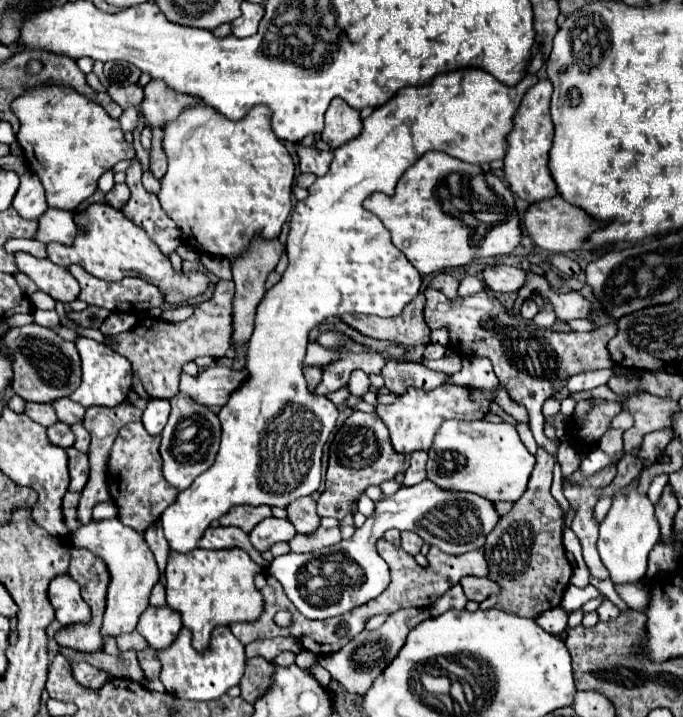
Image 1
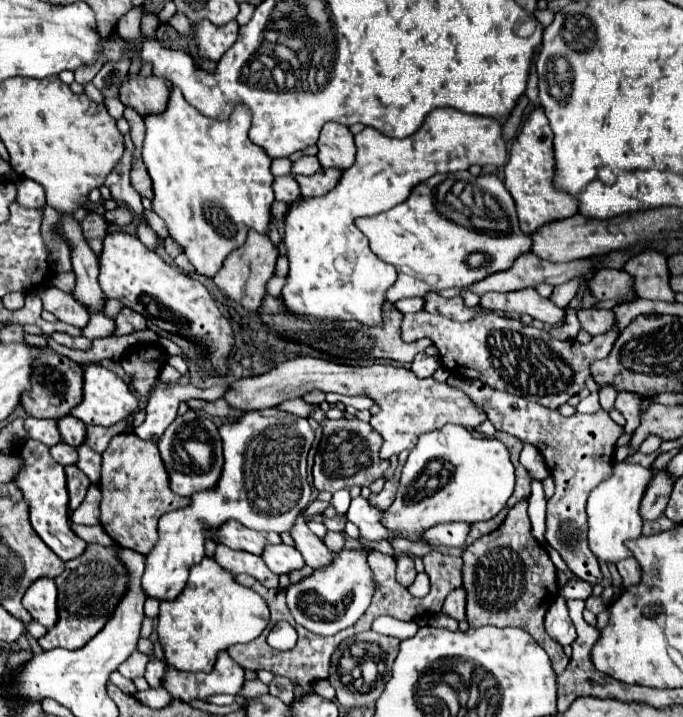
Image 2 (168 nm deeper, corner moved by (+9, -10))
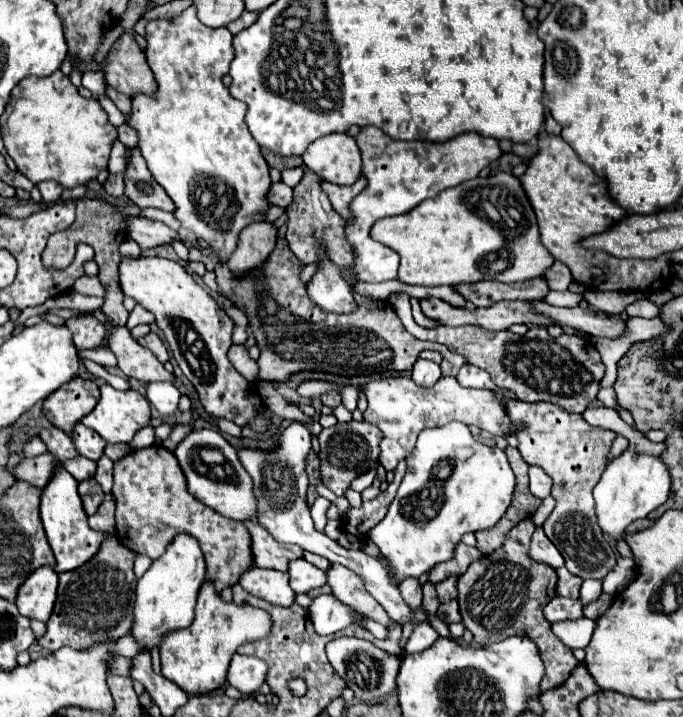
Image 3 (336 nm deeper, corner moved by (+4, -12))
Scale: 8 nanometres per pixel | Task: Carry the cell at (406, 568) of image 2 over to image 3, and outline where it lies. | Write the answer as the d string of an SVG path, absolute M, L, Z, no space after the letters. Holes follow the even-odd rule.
M406 580L402 586L400 586L400 592L402 592L402 598L404 602L416 610L422 606L422 588L418 584L418 580Z

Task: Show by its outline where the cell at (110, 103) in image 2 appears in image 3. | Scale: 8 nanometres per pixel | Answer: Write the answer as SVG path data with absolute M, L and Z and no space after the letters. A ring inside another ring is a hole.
M84 72L82 74L82 86L88 88L94 96L100 96L100 92L106 94L106 88L104 88L104 72Z

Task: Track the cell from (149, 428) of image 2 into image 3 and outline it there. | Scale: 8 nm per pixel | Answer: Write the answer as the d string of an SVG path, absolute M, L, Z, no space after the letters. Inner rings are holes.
M152 382L146 384L146 398L162 416L166 416L178 410L180 392L172 382Z

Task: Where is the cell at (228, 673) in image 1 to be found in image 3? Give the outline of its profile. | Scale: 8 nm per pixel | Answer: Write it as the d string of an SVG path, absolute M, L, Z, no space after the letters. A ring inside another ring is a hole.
M232 656L232 664L228 670L228 684L238 688L240 692L258 690L268 674L268 664L256 656Z

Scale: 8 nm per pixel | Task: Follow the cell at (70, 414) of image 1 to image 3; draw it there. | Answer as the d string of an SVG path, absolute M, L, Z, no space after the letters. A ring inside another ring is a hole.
M76 424L74 432L72 432L72 440L76 450L90 458L90 460L98 460L104 454L104 440L100 440L100 436L96 436L96 432L92 432L90 428L84 428L84 424Z

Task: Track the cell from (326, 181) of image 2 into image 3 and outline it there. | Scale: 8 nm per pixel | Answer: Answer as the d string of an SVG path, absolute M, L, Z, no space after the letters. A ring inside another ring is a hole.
M360 178L356 184L352 186L336 186L330 182L322 182L324 192L328 192L328 198L332 200L334 210L344 218L344 220L352 220L352 212L350 212L350 202L368 186L366 178Z

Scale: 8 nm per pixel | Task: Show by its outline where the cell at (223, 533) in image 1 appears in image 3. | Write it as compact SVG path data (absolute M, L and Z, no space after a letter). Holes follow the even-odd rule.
M254 566L248 572L244 572L240 584L252 596L270 602L272 606L288 608L294 604L294 598L296 598L296 594L288 584L288 578L290 576L284 572L272 572L272 570Z

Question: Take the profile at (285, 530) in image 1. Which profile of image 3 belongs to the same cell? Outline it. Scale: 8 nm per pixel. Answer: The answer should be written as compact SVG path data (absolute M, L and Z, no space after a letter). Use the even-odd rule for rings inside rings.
M304 558L292 560L288 574L290 574L290 586L292 586L292 590L296 594L308 594L310 590L320 588L320 586L324 586L328 582L326 572L318 570L310 562L306 562Z

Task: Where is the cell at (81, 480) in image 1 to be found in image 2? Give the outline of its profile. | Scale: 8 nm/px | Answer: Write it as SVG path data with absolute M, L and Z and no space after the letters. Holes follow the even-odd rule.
M67 466L65 468L65 474L67 474L67 490L69 490L69 508L75 510L83 498L85 498L85 492L89 488L89 478L77 468L77 466Z

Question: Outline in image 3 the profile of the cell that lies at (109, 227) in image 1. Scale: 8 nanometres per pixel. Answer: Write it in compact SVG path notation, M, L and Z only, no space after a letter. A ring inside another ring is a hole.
M142 256L140 260L122 258L120 284L122 284L122 290L126 296L134 298L138 304L142 304L146 310L150 310L156 316L156 324L164 332L166 342L168 342L180 370L190 380L190 384L196 388L200 402L210 416L232 420L238 426L250 426L258 434L264 434L270 430L270 420L260 412L262 404L254 404L250 400L250 394L256 392L256 388L230 364L230 360L226 356L232 346L232 330L234 330L232 318L222 308L218 308L216 300L200 284L196 284L196 280L178 262L172 262L168 258L158 258L158 256L152 256L152 258Z

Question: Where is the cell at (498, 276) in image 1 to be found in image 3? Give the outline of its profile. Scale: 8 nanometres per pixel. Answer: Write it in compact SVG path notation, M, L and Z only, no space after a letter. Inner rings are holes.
M534 300L536 312L546 312L546 316L552 316L562 326L572 326L580 332L586 332L596 338L620 338L626 330L626 322L618 316L610 316L604 312L596 312L592 308L556 308L548 306L544 300Z

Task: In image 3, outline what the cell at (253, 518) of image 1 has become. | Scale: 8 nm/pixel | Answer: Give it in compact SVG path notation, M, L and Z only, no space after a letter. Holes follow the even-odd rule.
M254 520L244 522L244 524L252 536L252 552L254 552L254 562L258 568L272 568L272 570L288 572L288 562L302 558L304 550L300 546L282 544L274 540L270 532Z

